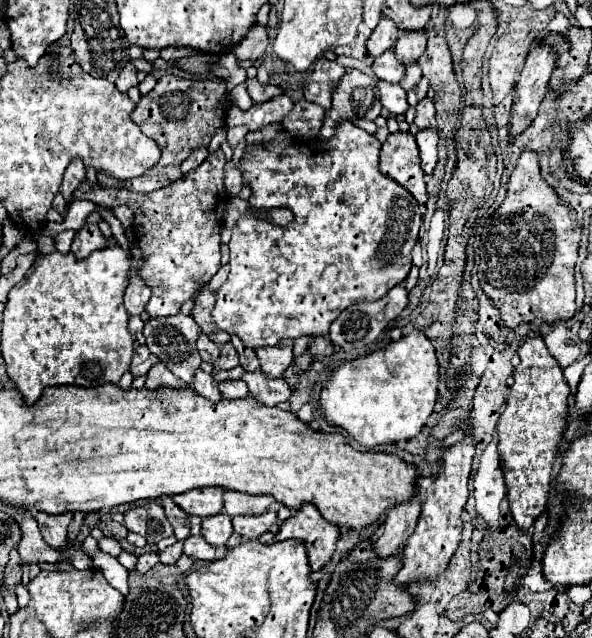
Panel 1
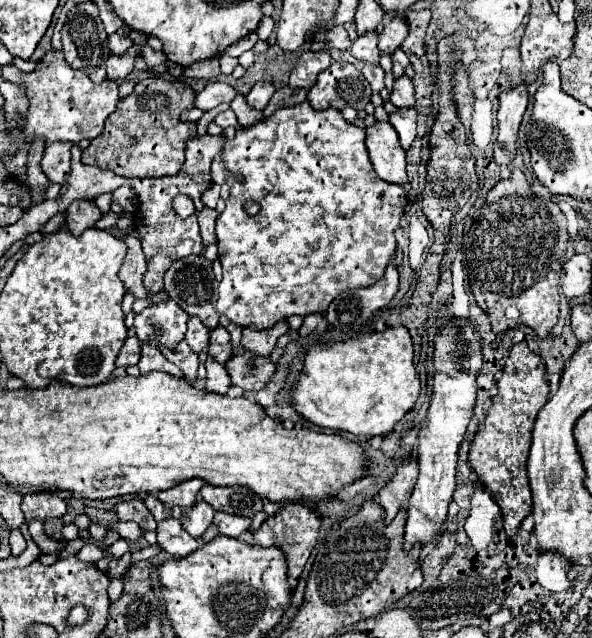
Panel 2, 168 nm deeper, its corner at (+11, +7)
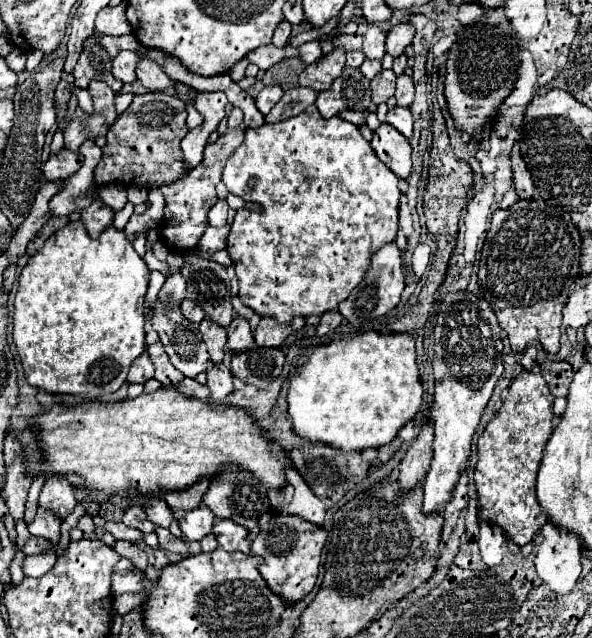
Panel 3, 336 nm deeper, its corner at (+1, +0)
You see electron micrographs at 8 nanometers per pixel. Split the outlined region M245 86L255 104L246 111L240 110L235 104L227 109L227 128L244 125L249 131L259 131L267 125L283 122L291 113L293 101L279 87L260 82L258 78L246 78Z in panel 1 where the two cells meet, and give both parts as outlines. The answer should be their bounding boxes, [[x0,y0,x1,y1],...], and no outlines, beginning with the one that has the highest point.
[[245,78,282,103],[225,92,293,131]]

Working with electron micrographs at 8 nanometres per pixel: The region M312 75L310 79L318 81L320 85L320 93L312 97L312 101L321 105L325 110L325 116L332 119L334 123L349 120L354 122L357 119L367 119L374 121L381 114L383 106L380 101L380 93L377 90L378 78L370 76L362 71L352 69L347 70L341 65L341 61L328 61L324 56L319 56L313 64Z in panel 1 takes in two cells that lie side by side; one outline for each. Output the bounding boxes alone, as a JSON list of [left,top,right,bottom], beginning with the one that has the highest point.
[[310,55,347,112],[325,70,383,123]]

